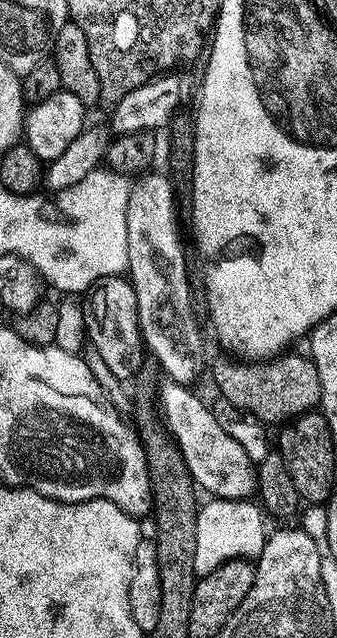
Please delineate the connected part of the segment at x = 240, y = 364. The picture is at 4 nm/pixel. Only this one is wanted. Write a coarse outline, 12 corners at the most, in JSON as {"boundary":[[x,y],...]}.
{"boundary":[[225,356],[209,365],[218,396],[259,421],[318,406],[311,358]]}

